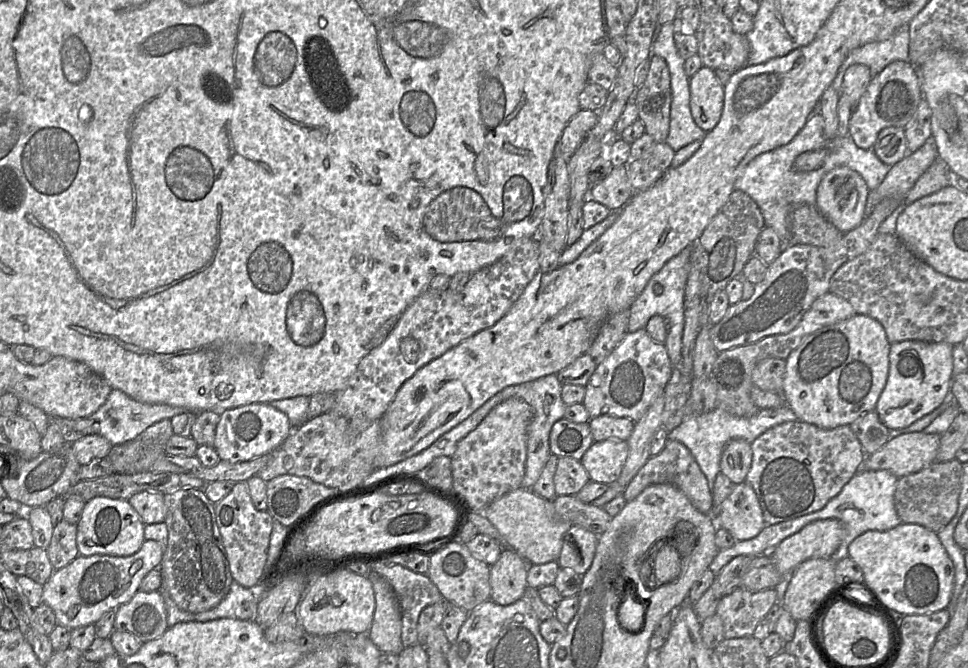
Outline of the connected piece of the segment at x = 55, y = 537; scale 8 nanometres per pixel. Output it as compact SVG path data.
M63 519L54 526L46 551L54 570L61 569L75 560L80 555L77 548L77 525Z

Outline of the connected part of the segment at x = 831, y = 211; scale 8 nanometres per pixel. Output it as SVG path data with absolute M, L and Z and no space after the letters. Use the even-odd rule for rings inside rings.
M838 166L826 173L817 187L817 208L842 233L859 226L865 218L870 190L855 170Z

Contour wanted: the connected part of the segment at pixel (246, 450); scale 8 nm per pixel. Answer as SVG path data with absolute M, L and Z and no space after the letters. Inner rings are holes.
M252 403L224 411L215 429L213 448L220 460L238 463L271 453L290 435L294 428L287 415L269 403Z

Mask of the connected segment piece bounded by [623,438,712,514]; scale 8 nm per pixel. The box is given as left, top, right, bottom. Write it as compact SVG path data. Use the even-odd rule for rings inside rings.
M668 438L663 450L658 455L651 456L626 486L623 497L627 502L632 501L645 488L657 484L669 484L676 487L687 496L696 510L703 514L710 513L712 509L712 493L708 481L691 451L681 442Z

